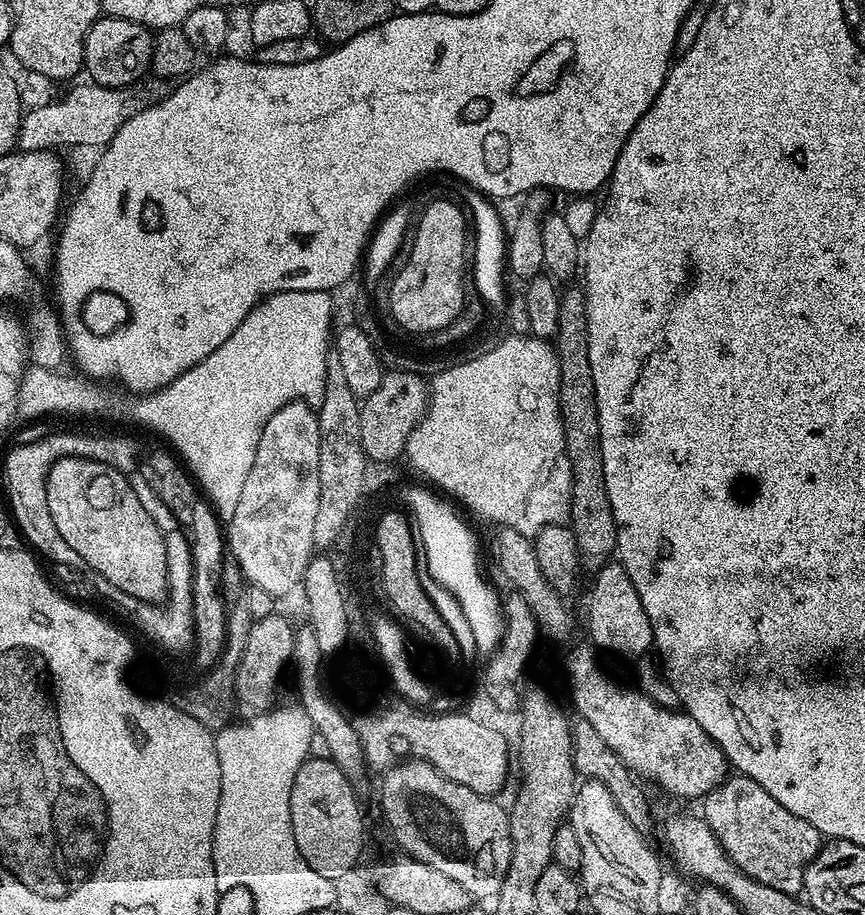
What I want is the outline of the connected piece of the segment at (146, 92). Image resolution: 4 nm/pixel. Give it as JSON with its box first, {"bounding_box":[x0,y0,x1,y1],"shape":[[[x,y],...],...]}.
{"bounding_box":[17,78,169,152],"shape":[[[164,78],[151,79],[124,88],[104,87],[93,82],[74,87],[62,100],[42,104],[21,117],[17,147],[23,152],[54,150],[58,146],[105,147],[114,134],[118,134],[118,130],[122,130],[122,126],[134,118],[134,114],[168,96],[169,81]]]}

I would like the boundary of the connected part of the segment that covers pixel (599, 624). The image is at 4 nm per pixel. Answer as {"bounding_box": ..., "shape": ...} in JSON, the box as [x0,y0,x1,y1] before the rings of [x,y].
{"bounding_box":[588,562,653,657],"shape":[[[605,562],[595,573],[596,581],[592,584],[592,593],[588,596],[588,632],[591,643],[597,649],[605,648],[618,655],[634,654],[643,657],[647,648],[653,647],[650,618],[646,618],[646,610],[642,610],[642,598],[638,598],[638,590],[634,590],[634,582],[630,582],[630,574],[618,562]]]}

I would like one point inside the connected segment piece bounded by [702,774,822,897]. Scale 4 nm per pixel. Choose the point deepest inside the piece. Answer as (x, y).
(762, 839)

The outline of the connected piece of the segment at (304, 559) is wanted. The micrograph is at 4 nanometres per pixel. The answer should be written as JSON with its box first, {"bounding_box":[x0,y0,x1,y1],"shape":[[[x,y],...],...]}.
{"bounding_box":[226,402,319,598],"shape":[[[293,402],[282,406],[268,419],[262,430],[262,438],[258,438],[258,450],[254,454],[254,466],[250,466],[250,474],[242,485],[242,498],[238,498],[238,506],[234,509],[234,518],[226,524],[226,544],[230,549],[230,556],[236,559],[240,572],[249,581],[253,588],[260,588],[263,592],[269,592],[272,597],[280,598],[287,592],[297,591],[298,585],[304,579],[304,572],[308,569],[308,561],[314,556],[313,525],[318,511],[318,452],[319,452],[319,418],[314,411],[313,405],[307,402]]]}

